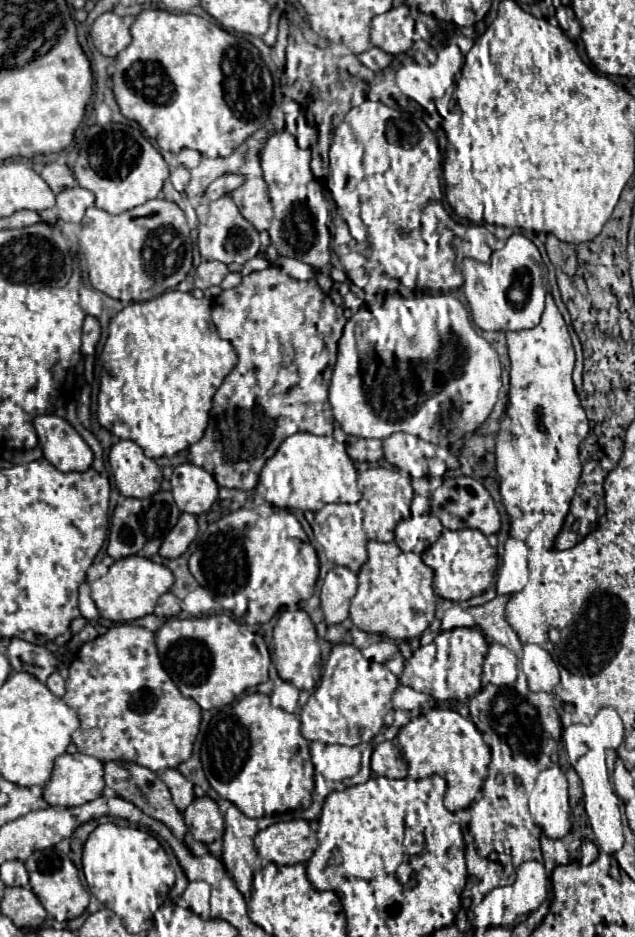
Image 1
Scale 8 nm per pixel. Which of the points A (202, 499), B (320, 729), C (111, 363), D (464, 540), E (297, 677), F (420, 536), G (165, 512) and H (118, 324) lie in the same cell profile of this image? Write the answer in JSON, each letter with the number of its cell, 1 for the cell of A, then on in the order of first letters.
{"A":1,"B":2,"C":3,"D":4,"E":5,"F":6,"G":7,"H":3}

